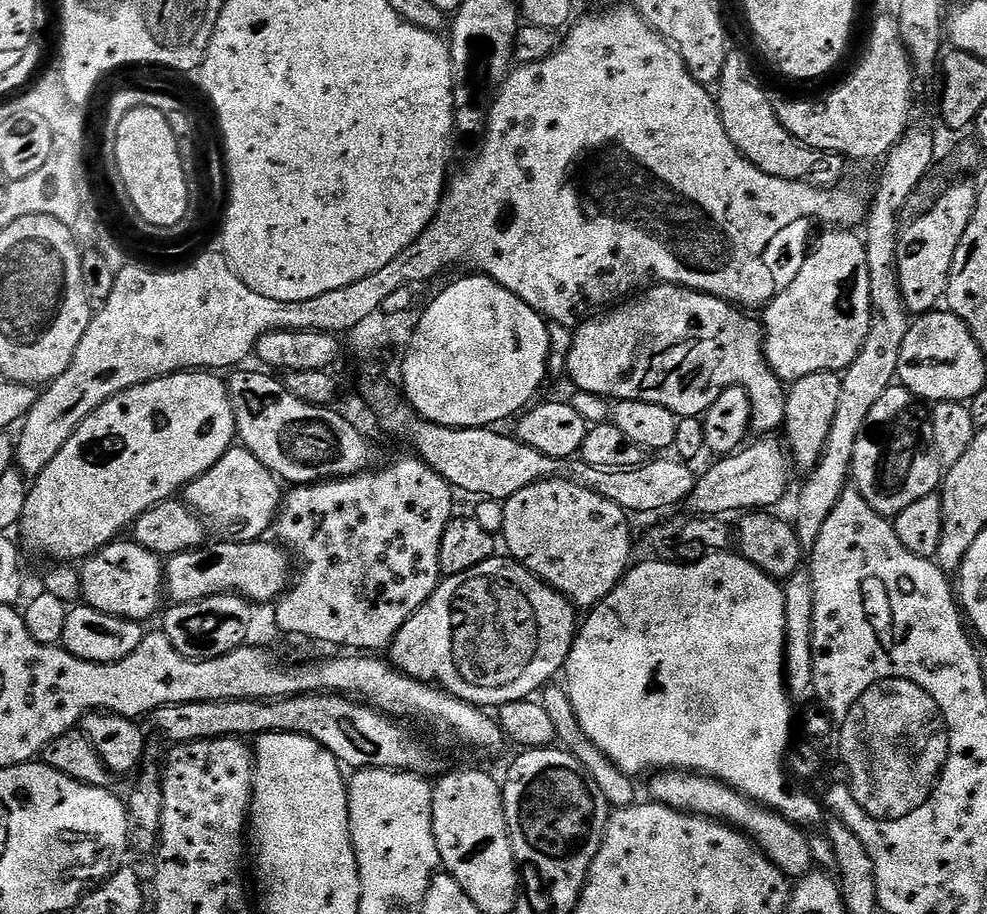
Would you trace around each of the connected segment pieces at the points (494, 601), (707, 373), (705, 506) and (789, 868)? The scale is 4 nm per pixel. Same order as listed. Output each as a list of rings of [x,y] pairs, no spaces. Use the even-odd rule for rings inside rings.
[[[497,554],[490,557],[486,562],[474,566],[474,570],[466,570],[457,576],[441,579],[440,585],[436,587],[432,597],[404,623],[402,630],[398,630],[398,634],[392,640],[390,645],[392,656],[390,655],[390,660],[391,663],[395,664],[399,672],[405,672],[406,675],[415,680],[421,680],[423,684],[435,684],[437,688],[443,688],[445,692],[450,693],[454,698],[458,698],[462,702],[470,702],[475,708],[498,710],[510,702],[535,697],[541,689],[553,683],[559,677],[556,676],[559,672],[561,675],[565,671],[568,656],[571,654],[578,633],[578,620],[576,622],[578,609],[576,605],[567,596],[561,594],[557,588],[551,588],[547,582],[539,580],[523,564],[509,558],[507,555],[504,555],[505,557],[503,555]]]
[[[657,284],[641,291],[635,298],[585,320],[575,329],[573,336],[576,337],[568,352],[568,376],[592,396],[609,396],[612,402],[654,402],[666,406],[678,418],[703,417],[726,389],[739,386],[752,398],[751,431],[758,436],[768,436],[785,425],[788,390],[785,381],[768,364],[764,353],[766,333],[761,321],[748,316],[751,315],[737,305],[707,292],[694,292],[675,284]]]
[[[760,438],[756,441],[757,444],[749,443],[747,446],[741,447],[739,450],[723,457],[720,459],[717,459],[715,462],[716,465],[713,466],[712,469],[709,470],[708,473],[705,474],[705,476],[701,475],[699,479],[696,481],[696,489],[693,490],[691,497],[690,497],[690,505],[692,504],[692,508],[694,511],[693,513],[699,514],[700,516],[718,516],[721,518],[727,517],[729,514],[727,512],[740,512],[743,513],[745,510],[768,510],[771,509],[771,504],[776,504],[779,502],[780,499],[784,496],[784,491],[788,488],[788,464],[790,466],[790,460],[789,457],[786,455],[784,457],[784,452],[782,449],[780,449],[780,444],[778,441],[774,440],[776,438]]]
[[[665,770],[651,777],[651,799],[657,804],[665,804],[679,812],[690,812],[693,816],[706,816],[709,820],[718,820],[739,828],[744,835],[759,845],[760,849],[779,866],[784,875],[799,882],[813,871],[809,837],[805,829],[798,824],[791,824],[785,816],[773,812],[771,808],[756,803],[750,797],[736,792],[728,784],[713,780],[711,776],[679,770]]]

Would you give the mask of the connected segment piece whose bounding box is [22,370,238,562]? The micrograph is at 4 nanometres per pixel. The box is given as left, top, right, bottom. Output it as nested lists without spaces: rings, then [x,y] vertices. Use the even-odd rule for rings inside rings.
[[[215,371],[175,372],[169,376],[139,384],[125,392],[119,392],[114,398],[110,398],[105,404],[98,406],[98,410],[94,410],[94,414],[90,414],[90,418],[86,418],[80,423],[78,430],[74,430],[74,434],[66,442],[66,446],[62,446],[62,450],[58,450],[58,454],[54,454],[54,462],[50,462],[50,466],[46,466],[46,470],[42,470],[42,474],[35,477],[26,498],[26,510],[22,521],[24,536],[28,539],[30,547],[37,548],[38,551],[45,552],[48,556],[53,556],[56,559],[53,561],[56,562],[80,562],[85,558],[91,558],[112,541],[121,539],[127,533],[124,531],[127,528],[129,531],[136,521],[147,514],[151,508],[156,508],[158,505],[166,503],[167,500],[173,499],[177,493],[188,487],[189,482],[206,474],[206,470],[210,470],[228,452],[229,448],[233,447],[237,436],[236,415],[232,409],[232,399],[228,393],[225,377]]]

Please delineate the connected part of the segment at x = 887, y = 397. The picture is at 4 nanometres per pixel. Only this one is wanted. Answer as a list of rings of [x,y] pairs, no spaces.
[[[891,386],[878,398],[869,412],[866,431],[859,441],[858,451],[851,463],[851,471],[854,473],[854,482],[856,478],[855,491],[859,492],[865,502],[881,516],[896,518],[899,512],[900,515],[907,513],[910,506],[914,506],[919,500],[929,499],[941,487],[942,461],[936,453],[934,430],[929,413],[926,408],[924,412],[923,407],[925,408],[925,405],[907,388]]]

